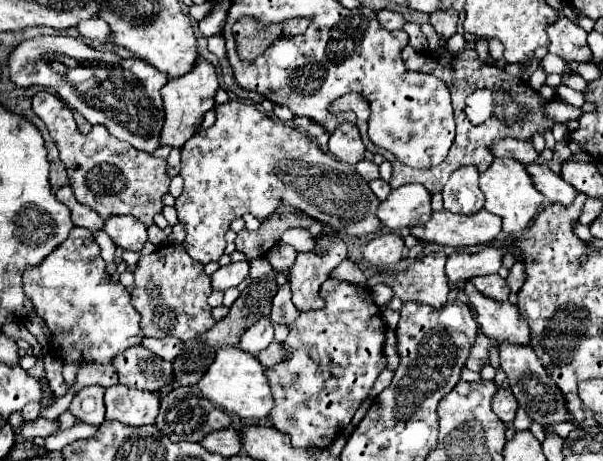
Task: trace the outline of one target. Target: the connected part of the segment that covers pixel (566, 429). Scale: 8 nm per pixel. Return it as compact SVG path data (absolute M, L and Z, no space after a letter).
M561 422L544 427L546 434L549 432L554 432L563 439L565 439L574 429L576 428L569 422Z

